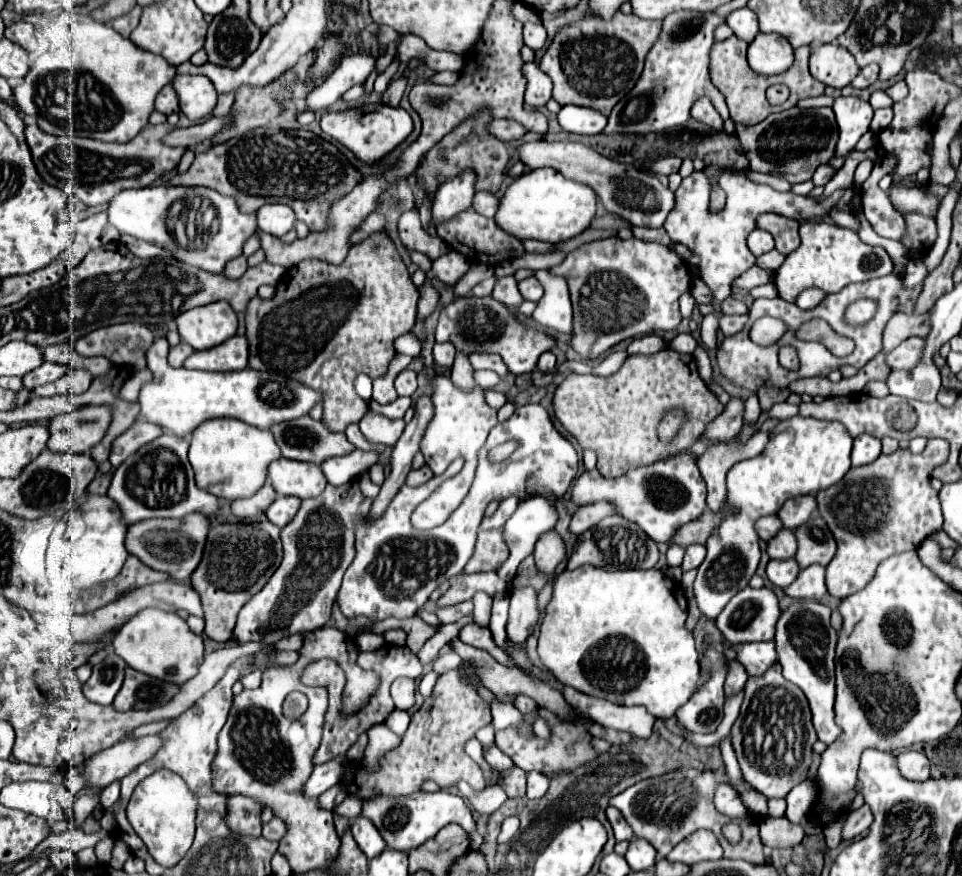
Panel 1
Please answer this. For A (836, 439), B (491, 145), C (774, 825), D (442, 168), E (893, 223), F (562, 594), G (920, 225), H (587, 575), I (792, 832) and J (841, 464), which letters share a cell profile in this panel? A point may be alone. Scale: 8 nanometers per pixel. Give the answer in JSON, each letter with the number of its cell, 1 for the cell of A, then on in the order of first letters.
{"A":1,"B":2,"C":3,"D":2,"E":4,"F":5,"G":6,"H":5,"I":3,"J":1}

